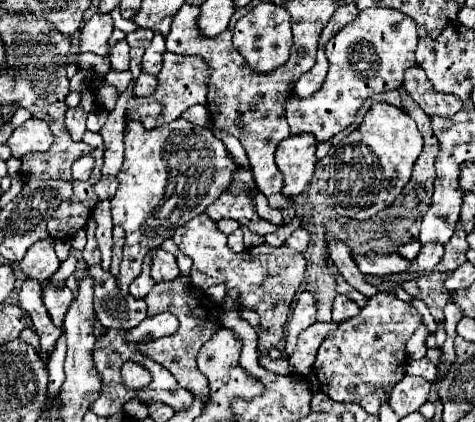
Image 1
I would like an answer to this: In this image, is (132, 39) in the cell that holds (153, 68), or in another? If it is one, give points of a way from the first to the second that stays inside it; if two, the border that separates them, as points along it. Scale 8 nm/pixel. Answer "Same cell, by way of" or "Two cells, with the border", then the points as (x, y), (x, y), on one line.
Two cells, with the border (145, 49), (149, 47), (149, 44), (151, 44), (151, 40), (153, 39), (154, 33)

